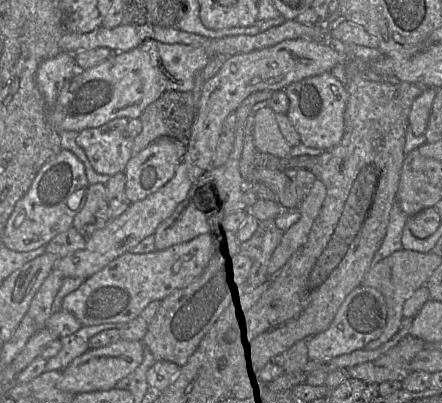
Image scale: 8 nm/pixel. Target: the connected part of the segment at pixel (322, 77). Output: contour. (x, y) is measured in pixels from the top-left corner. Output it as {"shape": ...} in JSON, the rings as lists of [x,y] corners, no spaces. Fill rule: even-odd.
{"shape":[[[331,72],[304,78],[285,88],[290,99],[287,112],[296,125],[302,144],[321,150],[329,150],[340,143],[344,135],[344,113],[348,92],[344,84]]]}

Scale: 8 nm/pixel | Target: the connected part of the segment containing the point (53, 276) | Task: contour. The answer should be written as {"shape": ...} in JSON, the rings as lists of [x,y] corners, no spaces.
{"shape":[[[54,268],[32,298],[27,314],[33,319],[37,330],[45,328],[45,323],[52,313],[54,298],[63,280],[61,272]]]}

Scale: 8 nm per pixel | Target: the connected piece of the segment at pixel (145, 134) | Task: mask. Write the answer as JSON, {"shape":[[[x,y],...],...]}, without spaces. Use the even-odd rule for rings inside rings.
{"shape":[[[193,91],[164,92],[140,115],[142,130],[133,139],[132,154],[137,154],[162,136],[175,137],[187,146],[196,115]]]}

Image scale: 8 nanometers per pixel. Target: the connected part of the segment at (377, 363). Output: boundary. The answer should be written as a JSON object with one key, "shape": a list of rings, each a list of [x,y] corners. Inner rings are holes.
{"shape":[[[410,334],[376,360],[349,368],[347,377],[359,379],[365,384],[385,381],[402,382],[411,373],[411,363],[426,344]]]}

